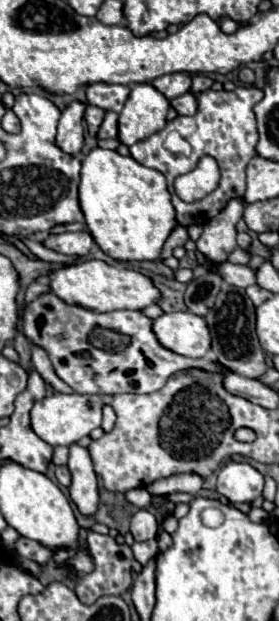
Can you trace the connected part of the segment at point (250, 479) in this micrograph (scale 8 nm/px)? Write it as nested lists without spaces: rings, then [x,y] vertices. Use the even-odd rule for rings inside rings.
[[[229,462],[217,476],[217,492],[235,504],[251,502],[263,492],[263,476],[245,462]]]

